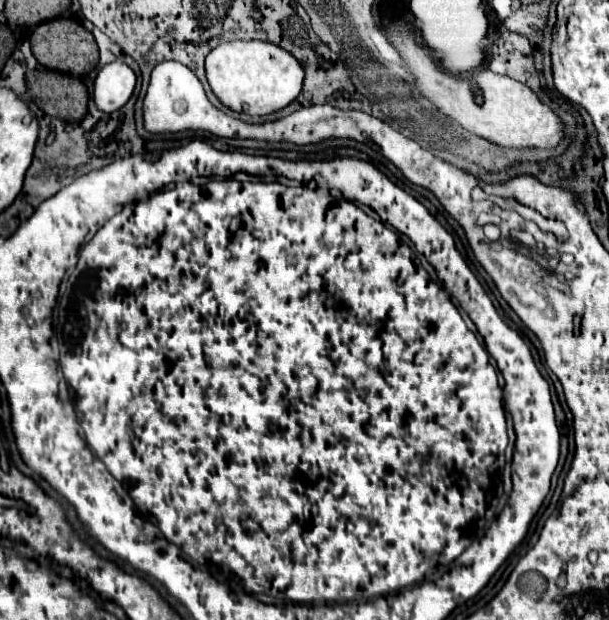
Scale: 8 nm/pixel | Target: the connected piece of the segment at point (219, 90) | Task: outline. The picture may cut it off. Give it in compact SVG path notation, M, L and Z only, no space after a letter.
M225 41L205 59L207 81L223 105L249 115L269 115L287 107L303 87L305 69L297 57L271 41Z

